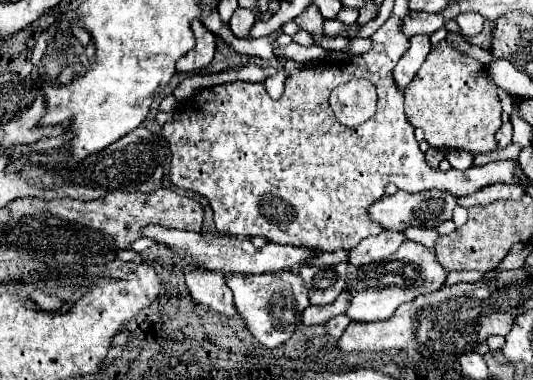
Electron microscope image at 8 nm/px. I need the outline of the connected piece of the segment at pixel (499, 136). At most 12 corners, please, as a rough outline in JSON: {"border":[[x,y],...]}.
{"border":[[502,123],[494,137],[498,145],[512,143],[512,123]]}

